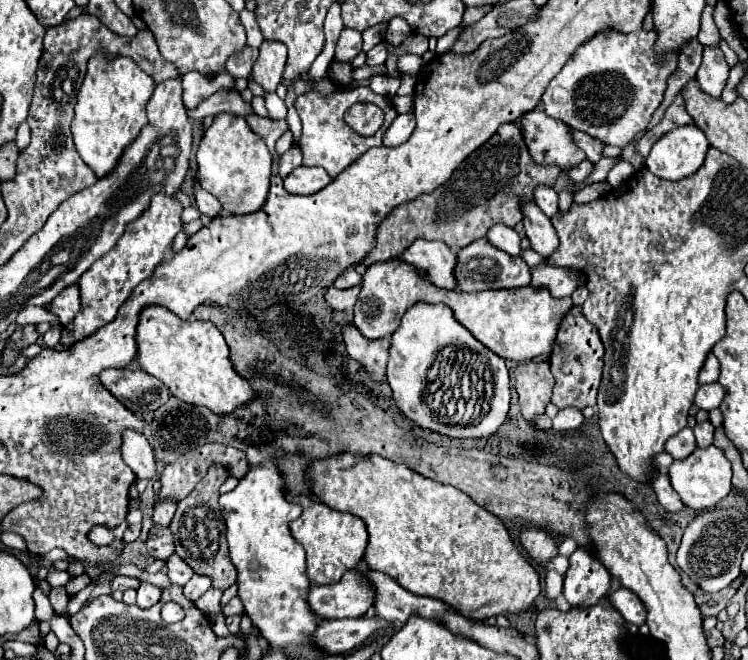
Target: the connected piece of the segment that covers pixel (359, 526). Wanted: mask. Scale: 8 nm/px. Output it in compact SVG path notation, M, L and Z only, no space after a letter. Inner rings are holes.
M288 493L288 499L296 501L304 509L304 513L296 521L292 521L290 531L292 531L292 537L296 539L296 543L300 543L306 551L308 579L316 585L338 583L342 579L342 575L348 573L350 569L356 569L358 563L364 557L364 551L366 551L366 545L368 545L368 533L366 533L364 521L360 521L354 515L340 513L340 511L328 507L326 503L320 503L314 497L308 497L308 495L292 497ZM328 567L332 567L334 571L332 573L326 571Z

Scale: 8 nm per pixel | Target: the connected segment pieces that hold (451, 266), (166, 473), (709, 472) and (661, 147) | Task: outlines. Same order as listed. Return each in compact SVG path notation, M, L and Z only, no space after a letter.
M416 239L400 257L402 261L418 267L424 277L428 277L436 287L456 289L456 259L458 253L452 251L446 243Z
M206 443L180 455L180 459L176 459L174 463L166 465L166 469L160 475L162 489L156 495L156 499L172 497L172 499L182 501L194 489L194 485L206 475L212 463L228 465L230 473L238 479L242 479L248 471L244 451L234 449L230 445Z
M710 445L706 449L696 449L692 455L688 455L682 461L674 461L670 465L670 483L674 487L674 491L680 495L682 503L690 509L706 509L706 507L714 507L720 499L724 499L730 491L732 491L732 465L726 459L724 451L718 449L716 445Z
M682 125L654 143L646 167L660 179L676 181L702 167L708 149L710 143L704 131L696 125Z

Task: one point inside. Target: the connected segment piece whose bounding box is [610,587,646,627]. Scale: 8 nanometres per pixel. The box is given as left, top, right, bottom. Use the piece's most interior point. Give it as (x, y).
(625, 601)

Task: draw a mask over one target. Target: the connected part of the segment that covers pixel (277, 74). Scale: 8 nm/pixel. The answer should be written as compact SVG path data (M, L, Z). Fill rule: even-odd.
M264 41L260 47L260 57L254 63L252 77L268 93L274 93L282 81L282 71L286 65L286 47L278 41Z

